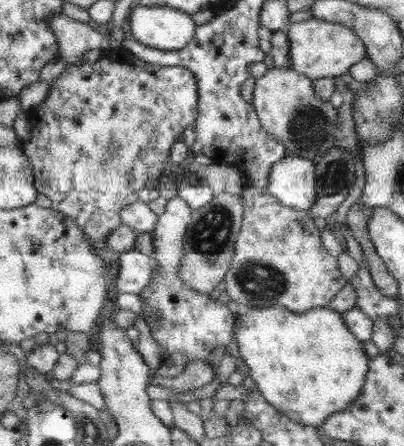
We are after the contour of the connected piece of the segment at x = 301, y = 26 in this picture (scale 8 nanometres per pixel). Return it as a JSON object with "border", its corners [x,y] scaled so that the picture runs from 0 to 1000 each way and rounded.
{"border":[[[775,38],[723,52],[705,67],[720,99],[723,152],[777,179],[847,170],[869,148],[911,128],[903,94],[889,76],[834,49]]]}

